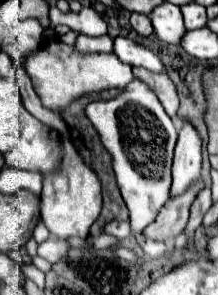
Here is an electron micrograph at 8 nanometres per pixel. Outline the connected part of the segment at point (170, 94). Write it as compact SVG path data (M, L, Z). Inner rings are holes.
M132 67L132 73L134 73L136 79L144 81L146 85L150 85L150 89L160 99L164 111L174 119L176 111L178 111L178 95L176 95L176 87L168 79L168 75L154 73L154 71L148 71L148 69L142 69L142 67Z

